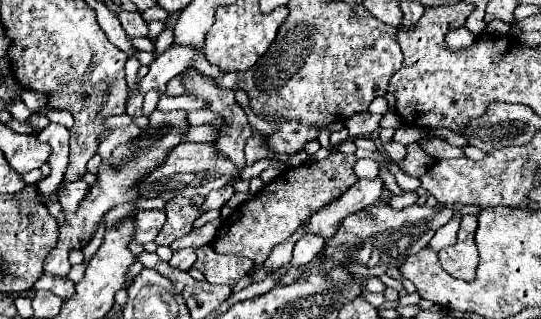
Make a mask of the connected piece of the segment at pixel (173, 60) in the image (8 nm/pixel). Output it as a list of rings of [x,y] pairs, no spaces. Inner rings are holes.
[[[171,46],[163,56],[159,56],[151,66],[149,66],[149,74],[147,76],[143,76],[143,78],[139,78],[137,80],[137,92],[139,94],[147,94],[149,90],[157,90],[157,92],[165,92],[165,88],[167,88],[167,82],[171,80],[171,78],[175,78],[175,76],[179,76],[183,70],[187,70],[187,68],[195,68],[195,70],[199,70],[199,72],[203,72],[205,76],[209,76],[209,78],[219,78],[221,74],[225,74],[225,72],[221,72],[221,68],[217,68],[217,66],[213,66],[213,64],[209,64],[207,60],[205,60],[205,56],[201,56],[199,52],[195,52],[193,48],[189,48],[189,46]]]

